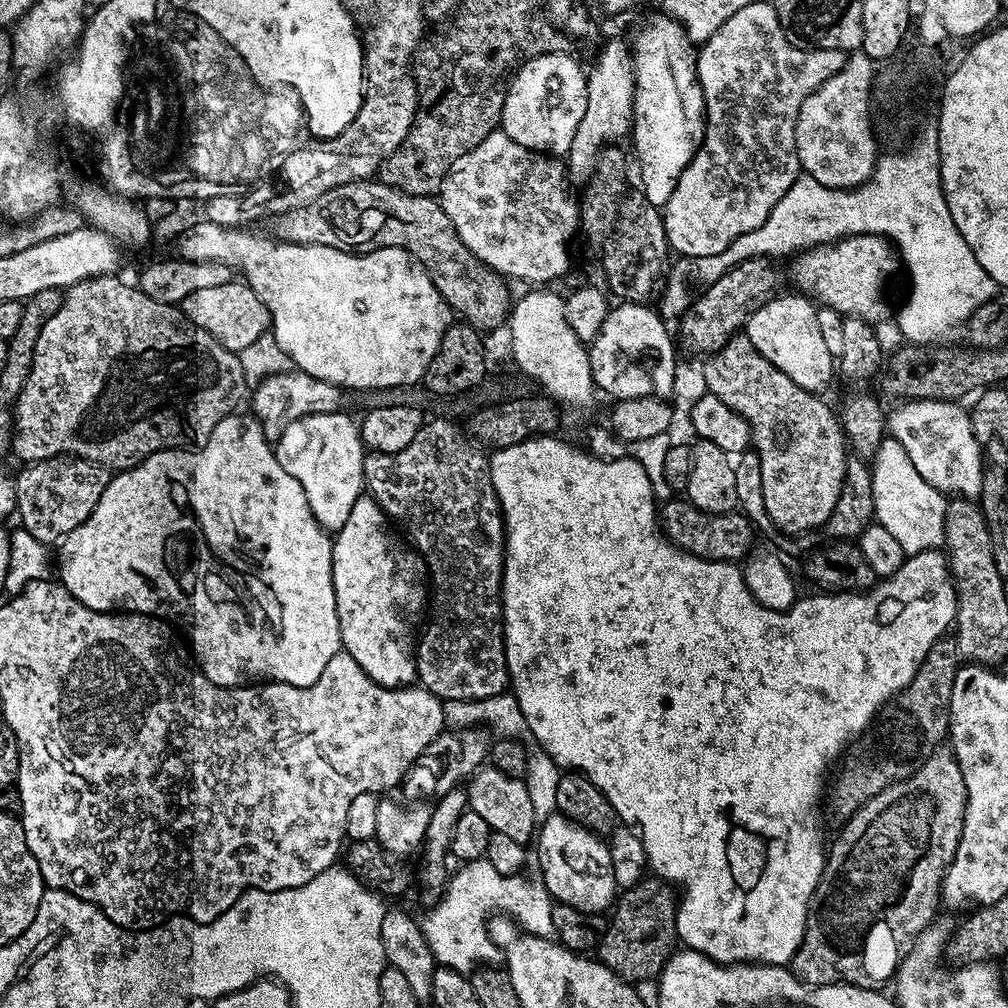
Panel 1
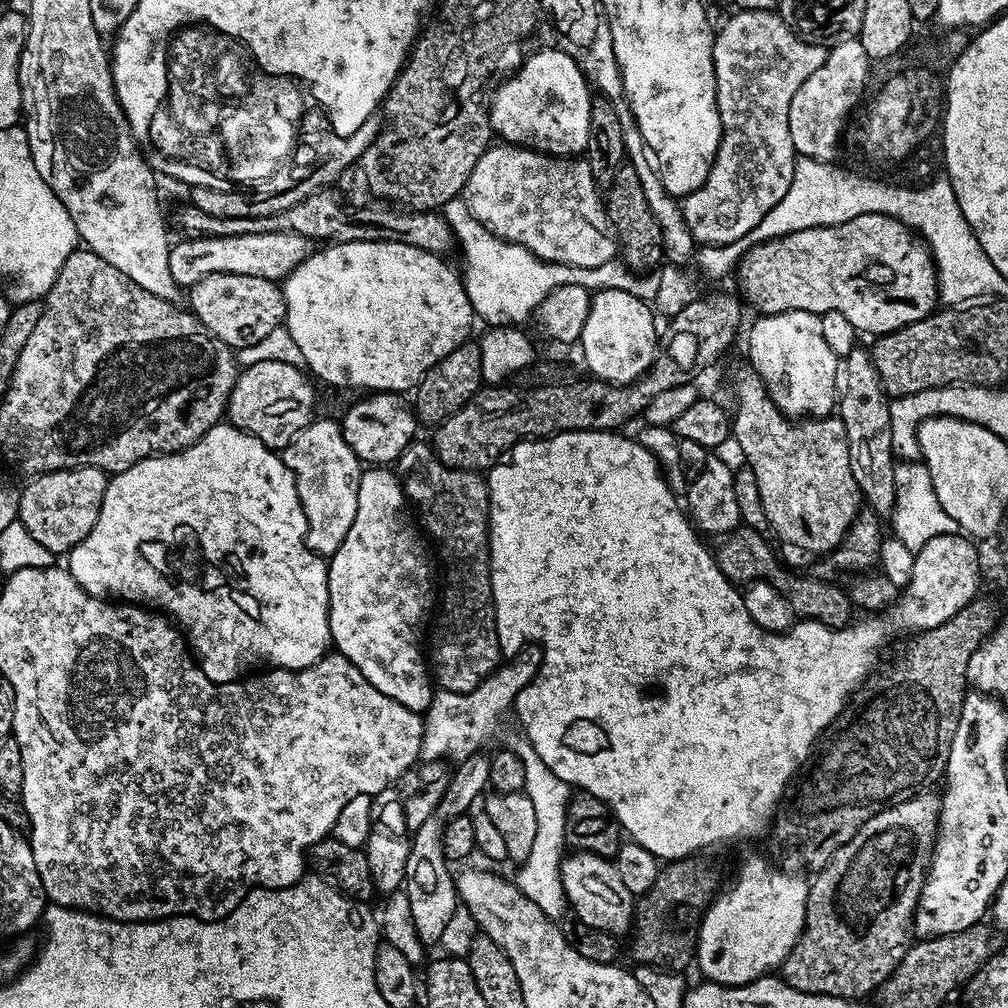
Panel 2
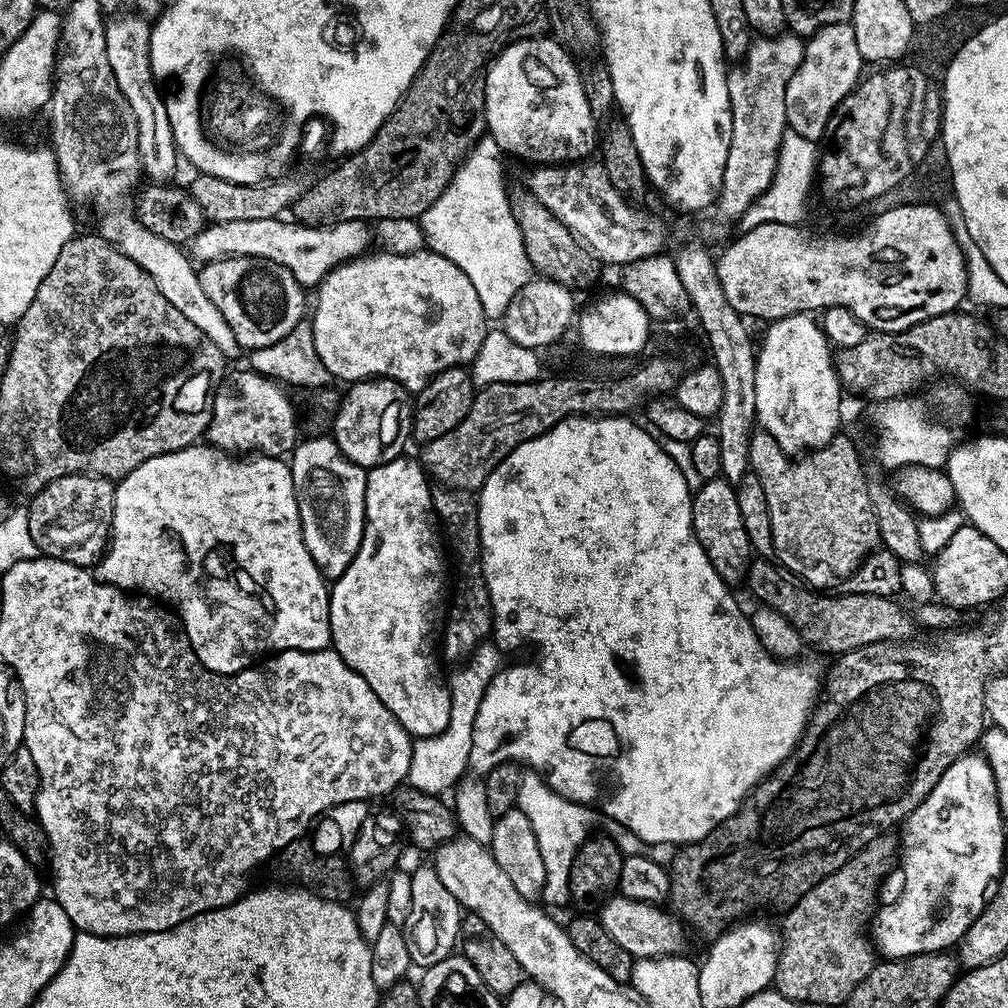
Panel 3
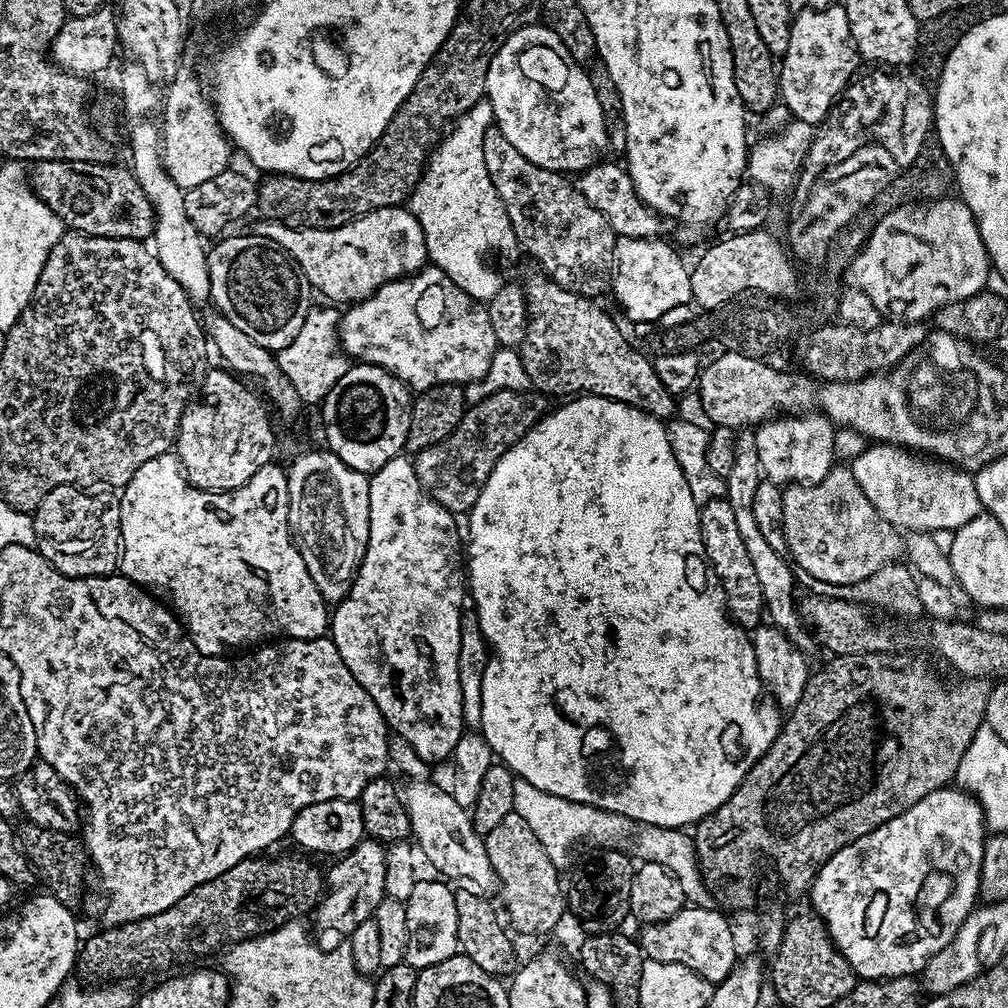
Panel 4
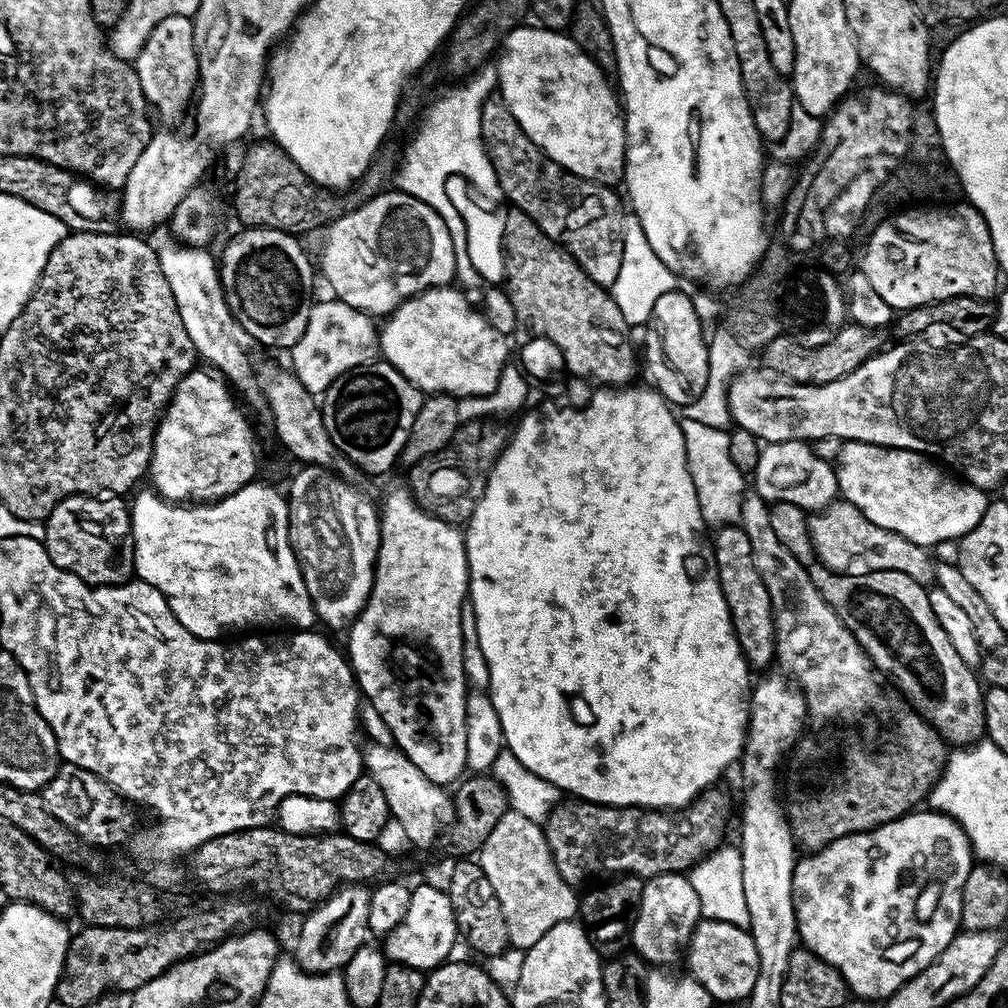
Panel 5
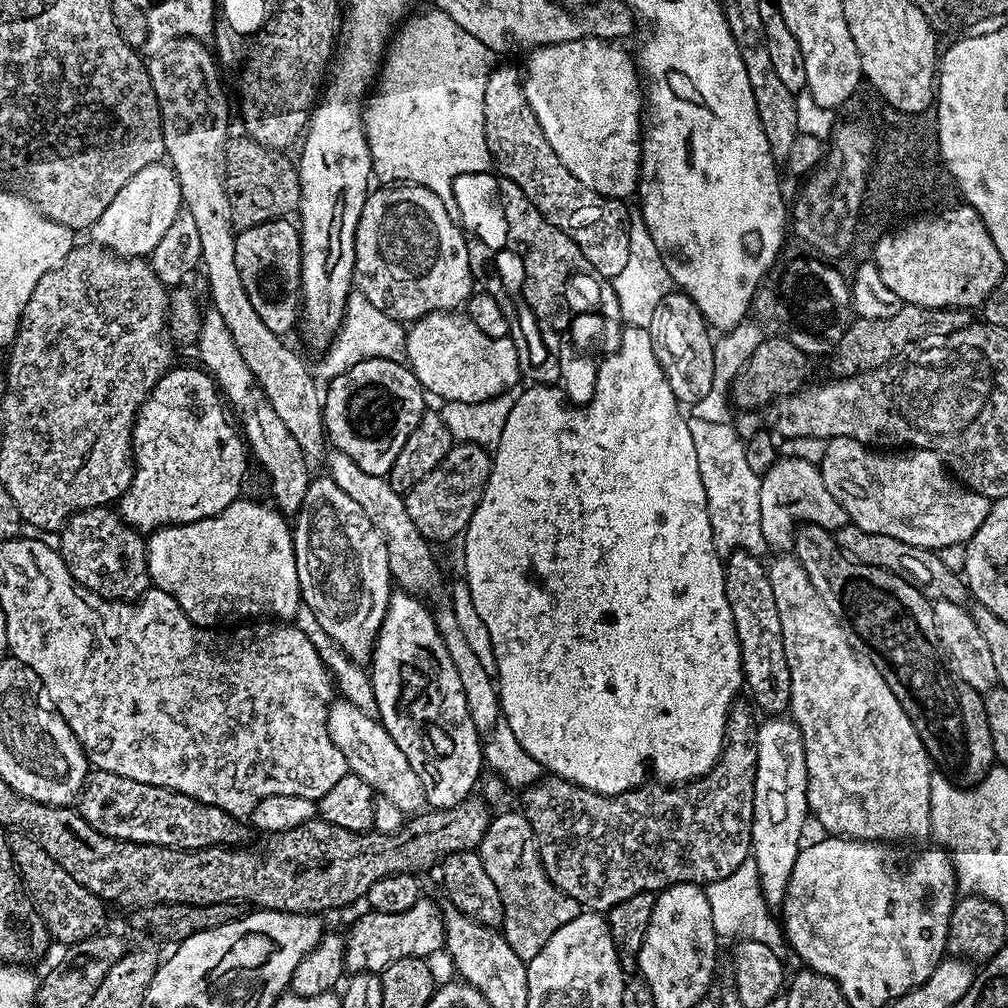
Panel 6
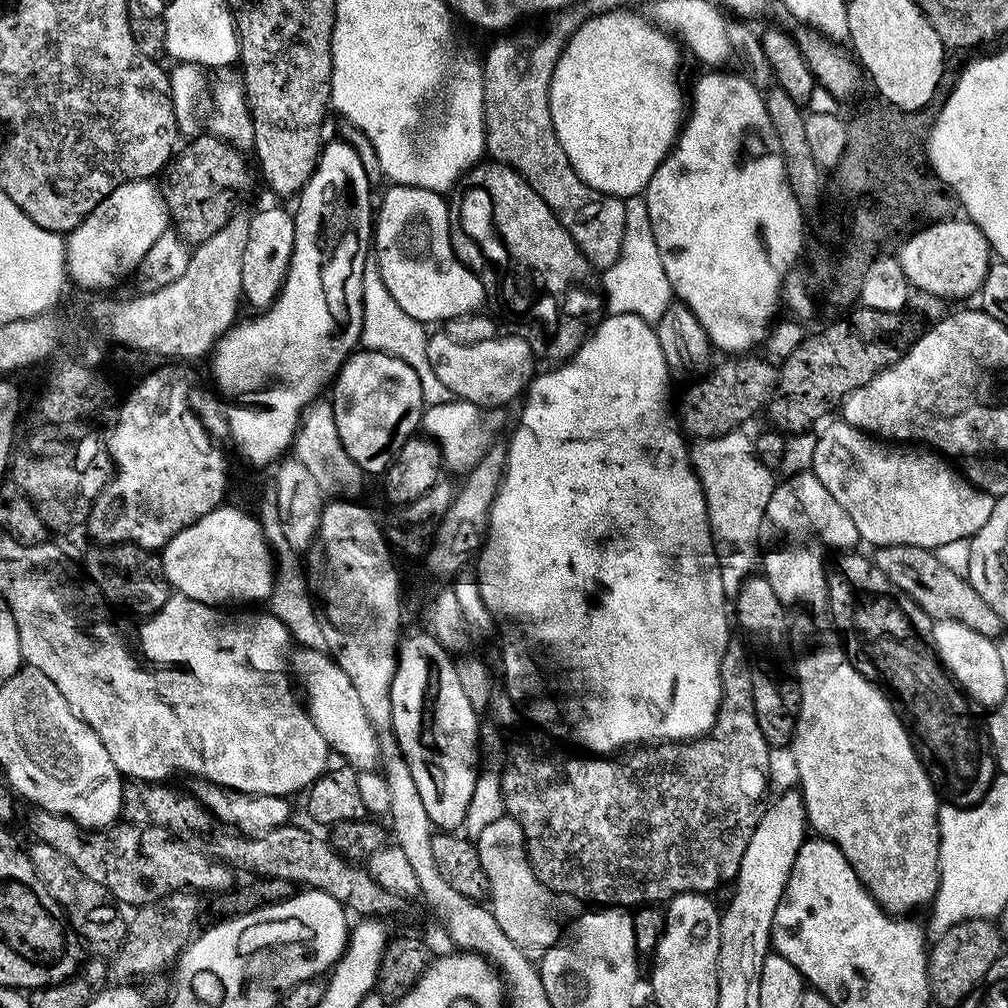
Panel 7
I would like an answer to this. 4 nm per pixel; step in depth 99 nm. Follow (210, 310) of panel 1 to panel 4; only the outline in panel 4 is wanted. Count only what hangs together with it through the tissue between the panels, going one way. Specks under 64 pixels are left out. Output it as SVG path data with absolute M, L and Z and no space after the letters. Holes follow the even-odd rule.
M255 234L227 236L207 249L210 300L216 303L215 311L234 322L242 334L254 338L269 352L278 353L298 338L306 314L314 307L314 289L295 260L274 241Z

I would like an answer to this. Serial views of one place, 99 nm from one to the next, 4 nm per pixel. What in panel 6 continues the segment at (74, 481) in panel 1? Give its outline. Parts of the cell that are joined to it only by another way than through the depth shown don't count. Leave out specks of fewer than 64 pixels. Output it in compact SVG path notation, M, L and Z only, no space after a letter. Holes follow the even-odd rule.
M108 506L84 508L64 523L58 539L60 556L77 584L86 586L103 600L135 602L148 591L150 577L145 537L131 528L119 511Z

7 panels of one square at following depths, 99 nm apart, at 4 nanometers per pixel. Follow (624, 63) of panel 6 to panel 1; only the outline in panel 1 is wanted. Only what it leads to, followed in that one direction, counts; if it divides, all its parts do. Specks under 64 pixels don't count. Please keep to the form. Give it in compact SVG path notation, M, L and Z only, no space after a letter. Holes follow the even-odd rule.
M547 52L545 56L536 56L532 60L524 61L516 69L510 80L508 93L504 95L504 109L500 115L499 127L510 138L514 138L514 142L518 142L518 146L526 146L531 152L551 154L557 158L563 157L570 150L570 146L574 142L574 134L578 130L578 122L582 122L582 114L586 114L586 94L588 93L588 81L586 79L585 69L580 69L580 64L574 57L575 55L562 52Z

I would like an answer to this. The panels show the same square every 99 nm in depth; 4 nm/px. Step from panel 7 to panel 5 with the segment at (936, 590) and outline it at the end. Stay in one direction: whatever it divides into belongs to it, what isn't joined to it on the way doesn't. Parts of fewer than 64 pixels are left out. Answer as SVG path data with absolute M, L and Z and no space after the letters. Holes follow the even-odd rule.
M843 498L833 500L809 519L808 538L812 542L815 559L831 572L848 572L851 576L857 576L878 570L898 570L898 574L910 574L914 582L925 586L931 585L936 578L933 553L925 545L910 542L902 538L902 534L894 534L894 530L882 530L882 526L874 526L874 522L870 522L870 518L866 518L858 506Z

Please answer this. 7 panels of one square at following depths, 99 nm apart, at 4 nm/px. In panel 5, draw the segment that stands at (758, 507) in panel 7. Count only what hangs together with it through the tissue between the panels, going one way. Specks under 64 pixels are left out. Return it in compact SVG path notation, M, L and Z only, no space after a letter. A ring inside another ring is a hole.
M691 418L680 420L682 438L686 442L686 458L694 490L698 494L698 506L709 529L725 528L728 524L739 524L742 502L746 495L744 480L746 473L734 466L730 458L730 435L725 429L714 429Z

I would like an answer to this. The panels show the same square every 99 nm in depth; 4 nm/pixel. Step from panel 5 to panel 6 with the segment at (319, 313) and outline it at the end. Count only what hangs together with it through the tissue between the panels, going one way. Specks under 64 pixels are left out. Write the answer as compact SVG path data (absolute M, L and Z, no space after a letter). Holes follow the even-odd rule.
M353 290L348 296L348 305L340 329L321 355L325 356L314 364L315 375L321 381L327 382L343 372L349 372L358 362L375 356L380 356L383 360L400 360L405 355L405 335L406 328L401 321L390 318L390 314L378 310L378 306L374 306L374 302L370 302L370 298L366 298L363 292Z

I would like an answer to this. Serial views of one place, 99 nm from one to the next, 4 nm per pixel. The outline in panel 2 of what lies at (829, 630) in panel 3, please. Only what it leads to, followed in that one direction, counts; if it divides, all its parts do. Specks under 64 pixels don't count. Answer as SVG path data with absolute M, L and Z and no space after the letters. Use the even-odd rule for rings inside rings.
M741 526L729 532L714 548L716 564L724 571L724 577L737 586L747 586L755 580L765 580L786 602L790 602L792 611L800 620L817 620L827 628L845 627L853 619L854 605L847 591L836 584L827 584L824 580L815 580L812 576L795 576L788 568L780 565L778 557L772 553L770 545L764 541L763 531Z

